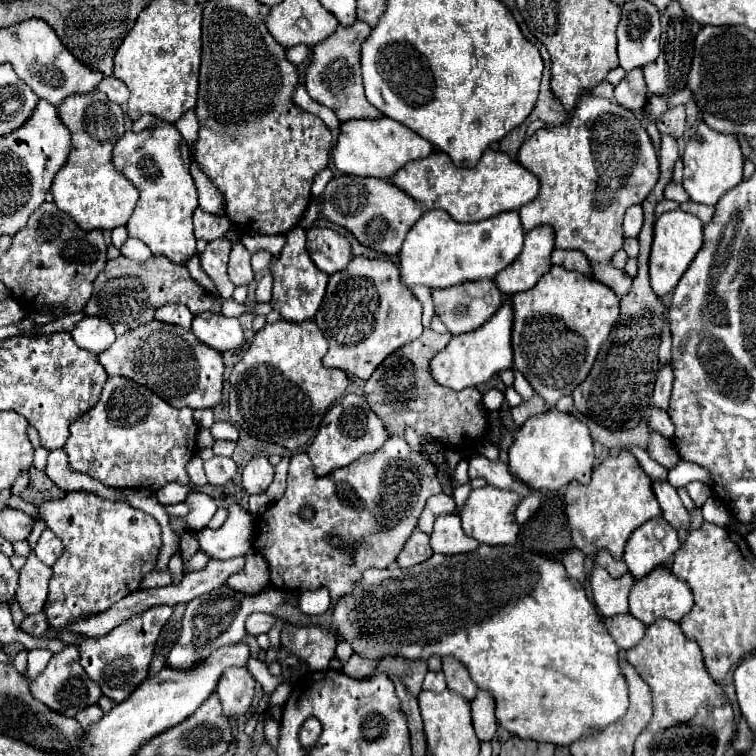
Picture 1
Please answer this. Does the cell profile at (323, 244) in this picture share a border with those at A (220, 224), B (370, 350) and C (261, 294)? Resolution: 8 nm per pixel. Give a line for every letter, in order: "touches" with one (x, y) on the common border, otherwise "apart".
A: apart
B: touches (343, 269)
C: apart

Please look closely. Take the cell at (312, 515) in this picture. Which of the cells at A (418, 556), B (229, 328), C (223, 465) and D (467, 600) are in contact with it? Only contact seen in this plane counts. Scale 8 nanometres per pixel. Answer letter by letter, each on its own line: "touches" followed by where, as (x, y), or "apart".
A: touches (406, 542)
B: apart
C: apart
D: touches (360, 580)

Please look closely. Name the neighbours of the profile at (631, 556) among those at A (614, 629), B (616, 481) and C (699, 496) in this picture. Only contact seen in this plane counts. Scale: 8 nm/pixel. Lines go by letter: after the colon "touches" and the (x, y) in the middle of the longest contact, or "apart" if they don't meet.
A: apart
B: touches (634, 530)
C: apart

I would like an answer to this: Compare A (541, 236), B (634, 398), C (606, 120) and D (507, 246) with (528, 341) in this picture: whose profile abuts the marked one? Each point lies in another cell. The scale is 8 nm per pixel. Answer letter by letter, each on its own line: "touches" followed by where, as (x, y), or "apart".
A: touches (534, 284)
B: touches (601, 347)
C: touches (589, 276)
D: apart

